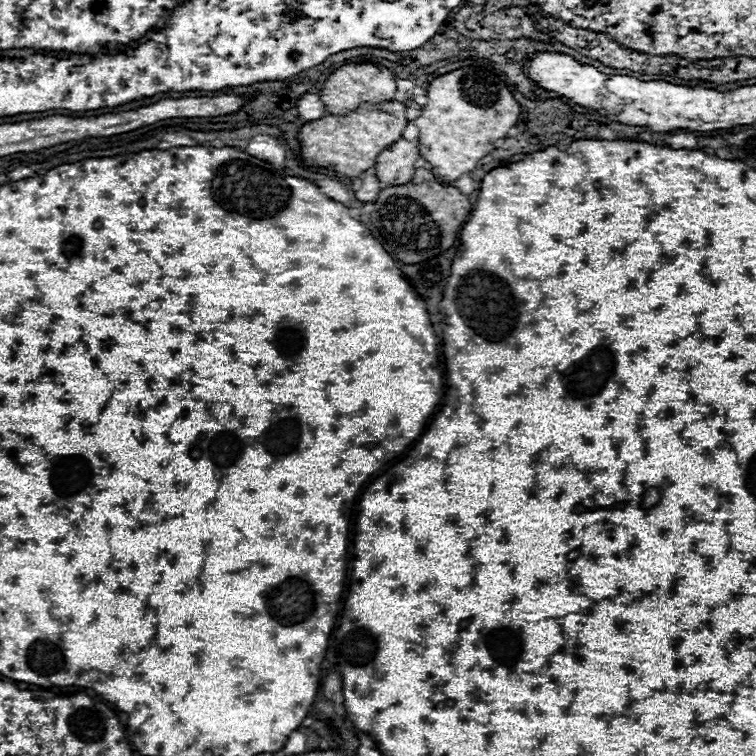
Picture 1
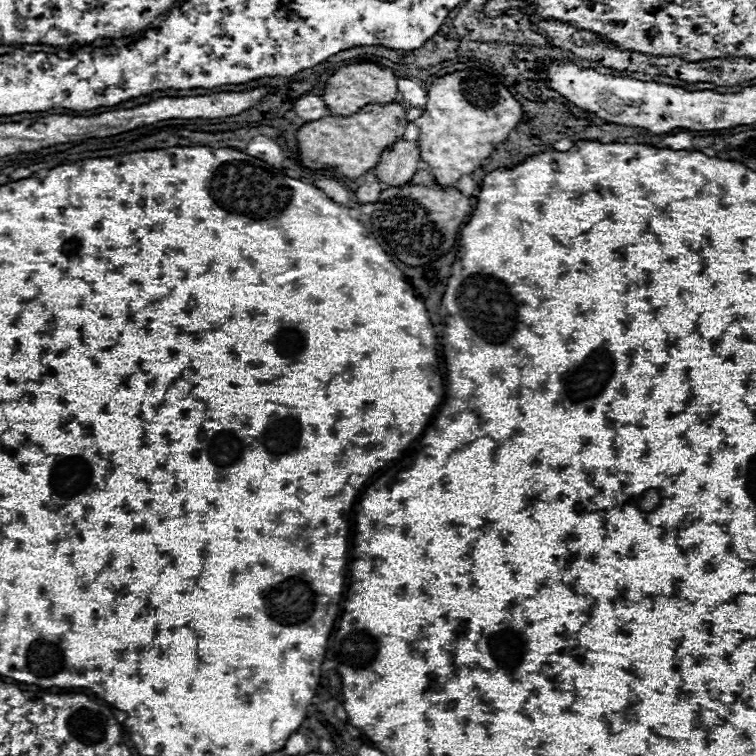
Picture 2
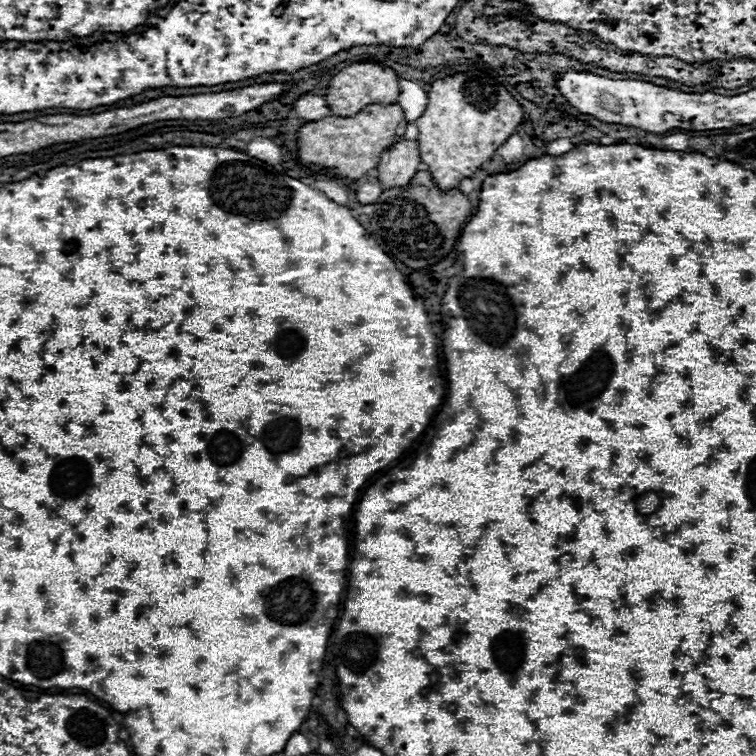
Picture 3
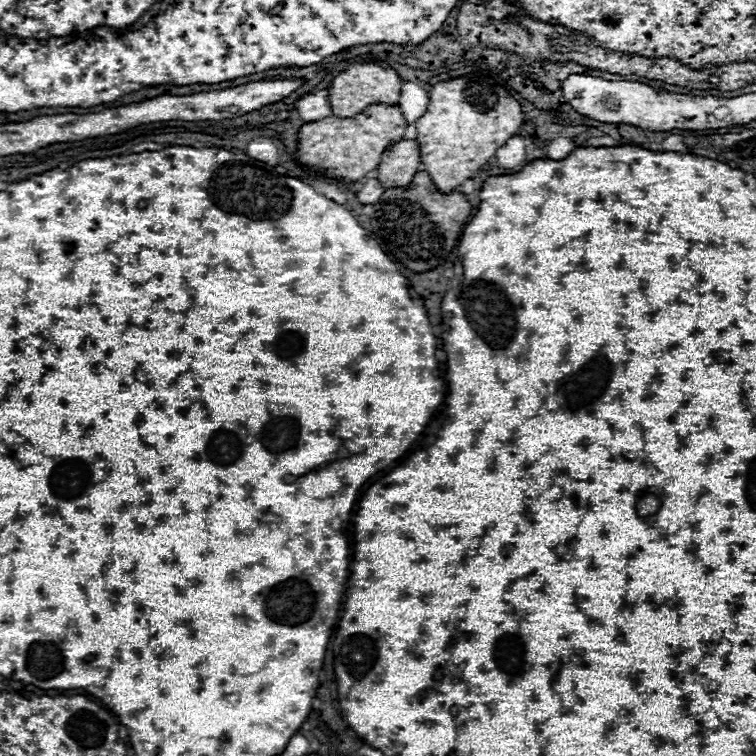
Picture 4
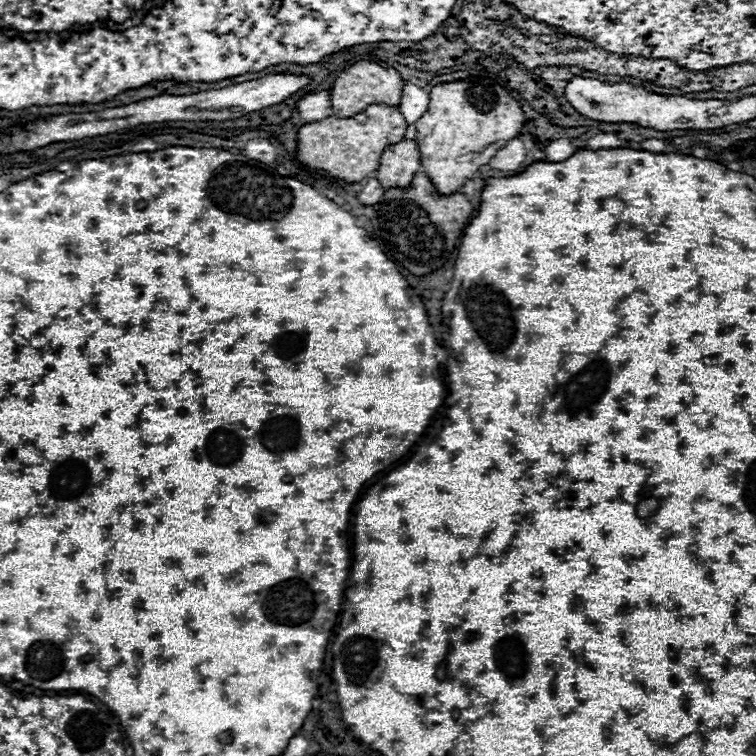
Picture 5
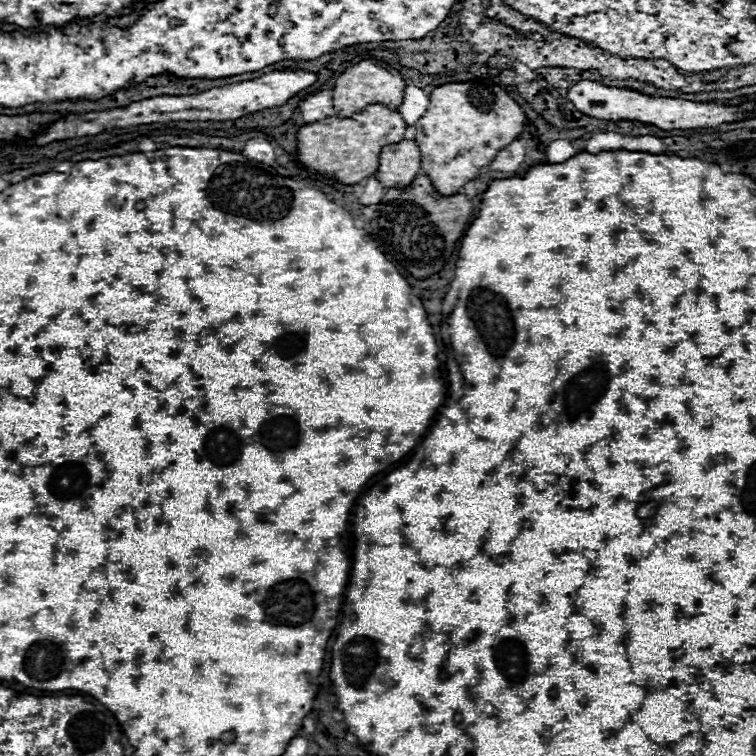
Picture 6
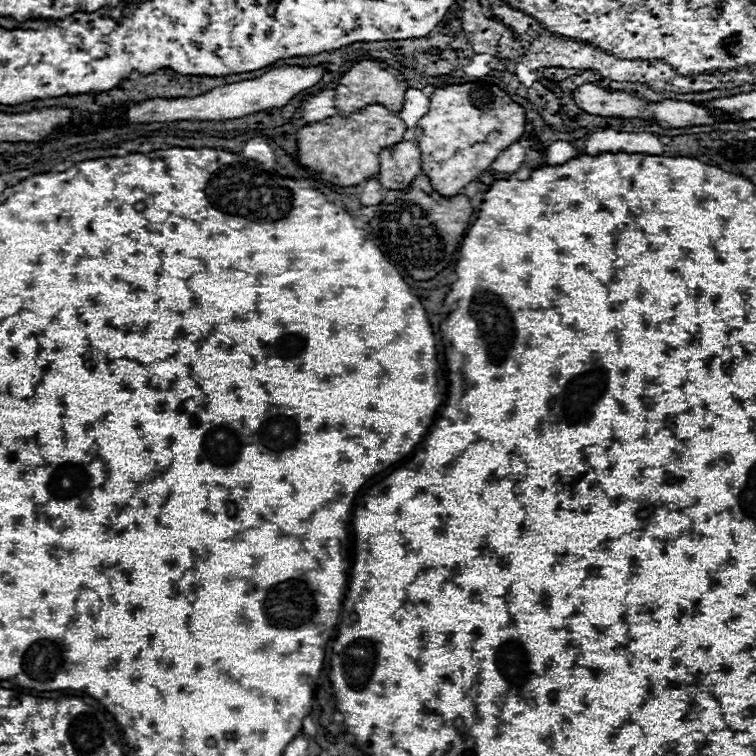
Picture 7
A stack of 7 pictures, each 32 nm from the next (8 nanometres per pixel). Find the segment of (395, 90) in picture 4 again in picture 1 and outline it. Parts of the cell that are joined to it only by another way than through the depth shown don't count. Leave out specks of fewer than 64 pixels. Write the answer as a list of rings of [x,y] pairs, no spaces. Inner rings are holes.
[[[346,64],[328,76],[324,88],[320,90],[320,100],[324,102],[330,114],[346,116],[348,112],[356,110],[364,102],[378,104],[392,100],[394,92],[396,92],[396,82],[394,82],[394,74],[388,68],[378,68],[372,64]]]

